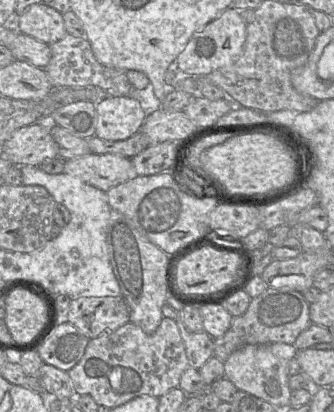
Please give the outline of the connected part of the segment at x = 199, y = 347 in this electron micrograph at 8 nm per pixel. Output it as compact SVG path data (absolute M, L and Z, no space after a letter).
M178 313L176 322L185 345L189 367L201 368L213 356L214 339L205 331L188 331L181 320L181 313Z

